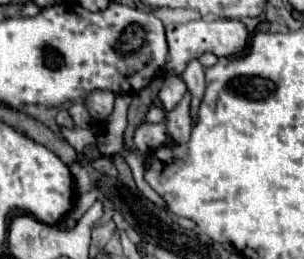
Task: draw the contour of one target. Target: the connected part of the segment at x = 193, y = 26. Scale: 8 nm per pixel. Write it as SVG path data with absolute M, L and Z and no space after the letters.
M194 19L182 25L168 25L166 39L170 53L168 53L168 63L164 67L164 75L180 75L186 69L188 61L198 59L204 53L214 53L216 57L244 55L250 41L250 31L238 19Z

